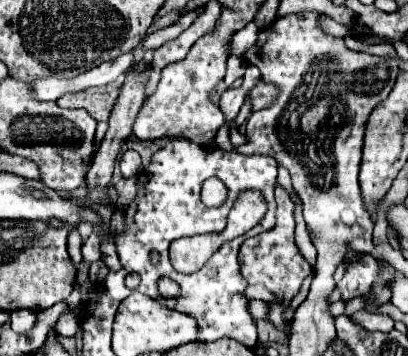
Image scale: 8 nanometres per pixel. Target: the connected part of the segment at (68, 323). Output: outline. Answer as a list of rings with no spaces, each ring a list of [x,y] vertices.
[[[70,311],[70,313],[62,315],[62,317],[58,319],[58,323],[56,323],[54,331],[56,331],[56,333],[60,333],[60,335],[66,335],[66,337],[74,337],[74,335],[76,335],[76,331],[78,331],[78,323],[76,323],[74,313]]]

